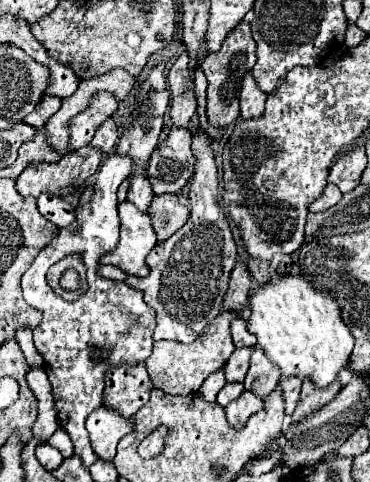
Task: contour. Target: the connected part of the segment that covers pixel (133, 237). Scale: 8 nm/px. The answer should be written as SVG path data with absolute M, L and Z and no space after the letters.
M130 201L120 203L118 205L118 213L120 213L120 243L118 243L118 247L112 253L102 257L102 263L112 263L112 265L122 267L130 275L144 277L144 275L148 275L146 255L156 245L156 231L152 229L152 219L148 217L148 213L138 211L136 205L132 205Z

